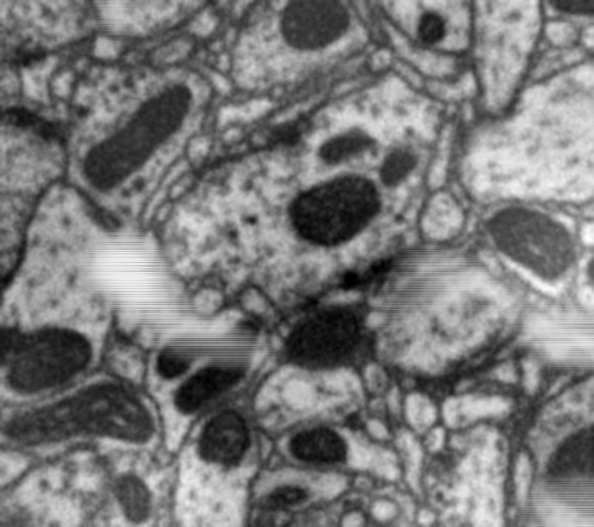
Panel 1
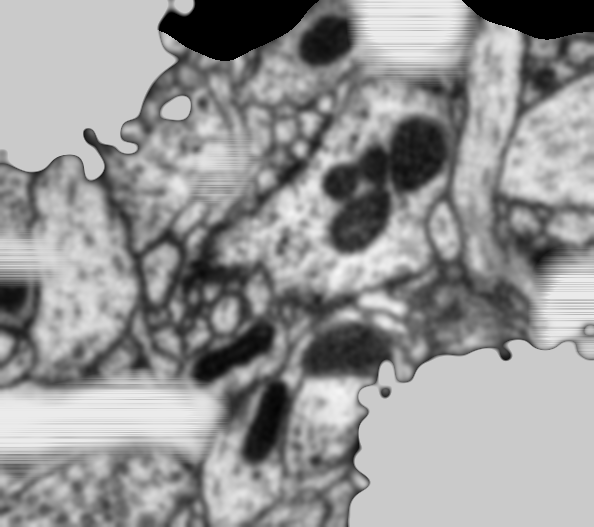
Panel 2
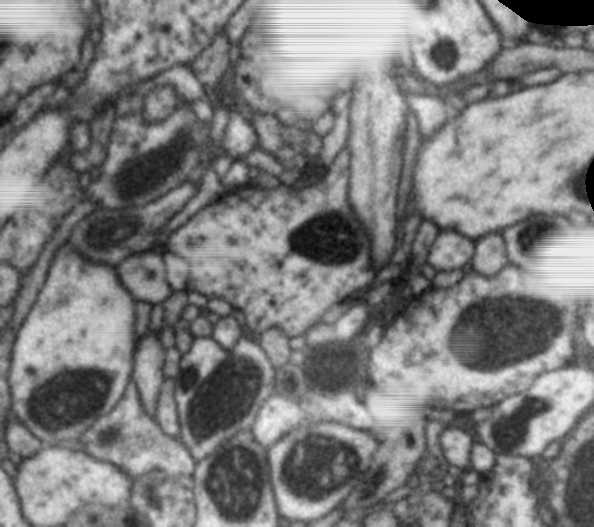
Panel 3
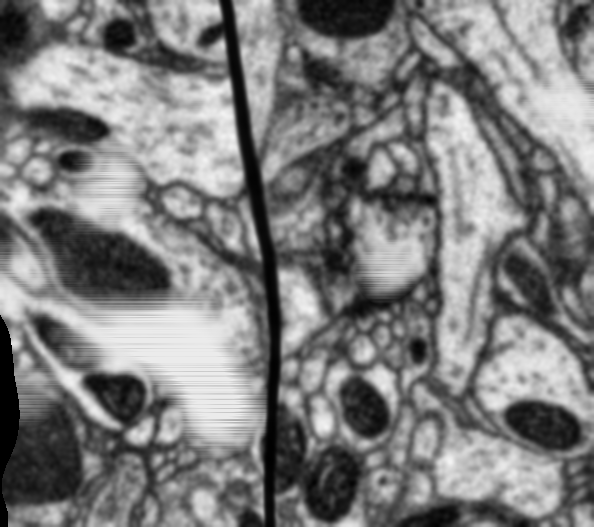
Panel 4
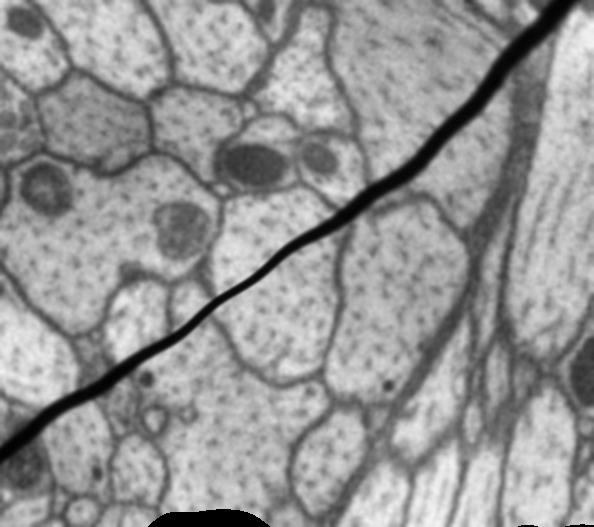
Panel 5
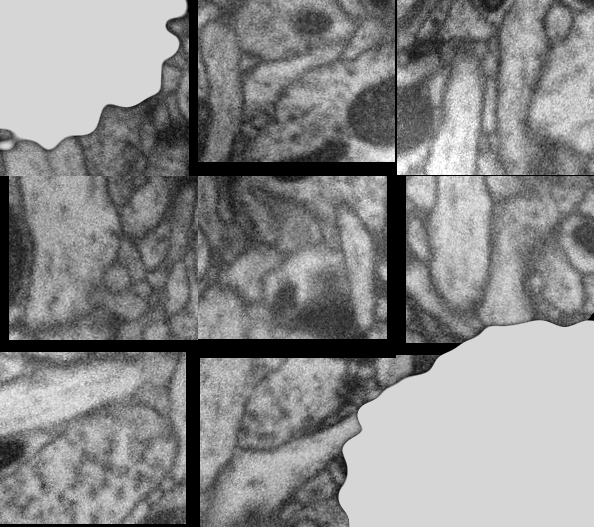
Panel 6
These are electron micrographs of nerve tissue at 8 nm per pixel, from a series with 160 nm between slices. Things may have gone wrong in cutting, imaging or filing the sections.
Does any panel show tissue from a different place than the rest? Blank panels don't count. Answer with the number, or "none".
5

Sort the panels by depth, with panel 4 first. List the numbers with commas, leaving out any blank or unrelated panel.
4, 3, 1, 2, 6

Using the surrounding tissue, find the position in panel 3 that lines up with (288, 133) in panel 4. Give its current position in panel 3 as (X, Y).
(328, 165)

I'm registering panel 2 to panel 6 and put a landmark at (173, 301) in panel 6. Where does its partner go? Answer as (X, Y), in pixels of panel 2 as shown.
(188, 338)

